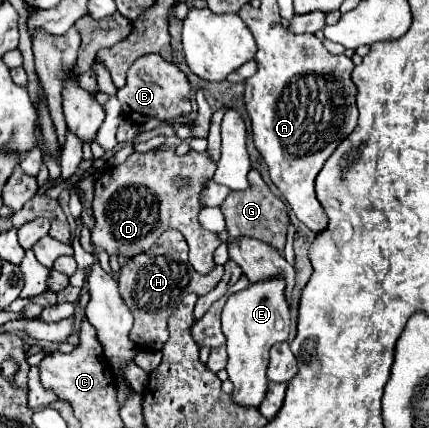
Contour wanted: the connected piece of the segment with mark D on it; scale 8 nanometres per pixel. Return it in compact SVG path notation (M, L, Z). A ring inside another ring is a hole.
M174 149L132 153L126 163L106 169L96 179L92 201L96 227L92 229L92 243L102 247L108 255L134 257L142 251L148 251L164 231L178 229L190 247L188 257L192 267L198 273L208 273L214 267L212 255L222 239L218 233L206 231L200 225L198 215L204 209L200 199L202 189L212 179L214 171L216 161L208 151L190 151L182 157L178 157ZM176 175L188 179L188 185L178 187L174 183Z

